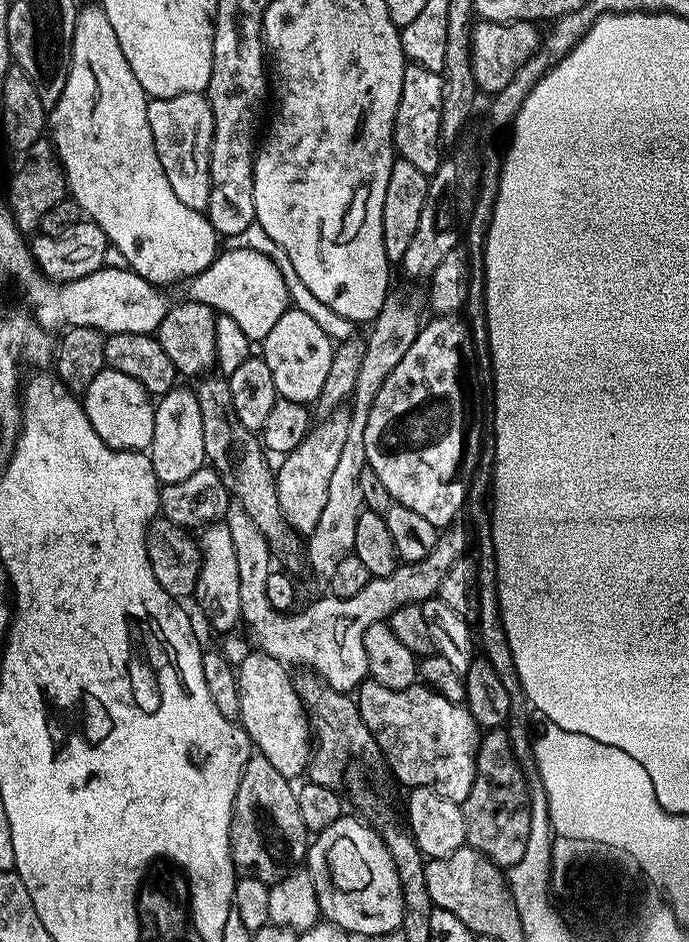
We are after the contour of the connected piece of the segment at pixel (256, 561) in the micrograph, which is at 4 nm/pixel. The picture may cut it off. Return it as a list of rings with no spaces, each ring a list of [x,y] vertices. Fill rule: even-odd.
[[[237,502],[230,504],[224,512],[224,523],[230,530],[238,559],[240,619],[243,627],[248,627],[249,638],[256,643],[253,645],[259,651],[280,660],[285,666],[300,664],[296,666],[303,666],[307,671],[321,676],[329,688],[349,694],[355,693],[368,676],[364,645],[366,630],[370,630],[372,624],[387,621],[392,612],[404,604],[421,605],[424,601],[433,599],[439,593],[447,571],[457,559],[465,555],[464,547],[470,544],[470,536],[462,529],[453,527],[437,539],[434,550],[430,550],[426,558],[413,564],[401,563],[385,576],[373,576],[360,593],[354,594],[354,598],[325,594],[309,608],[285,614],[270,606],[270,598],[266,598],[267,579],[274,566],[265,535],[244,507]]]

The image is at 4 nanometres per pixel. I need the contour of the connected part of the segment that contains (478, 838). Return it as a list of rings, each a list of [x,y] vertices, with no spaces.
[[[488,730],[481,735],[480,745],[476,751],[476,773],[470,786],[470,794],[466,794],[463,802],[466,822],[467,847],[478,850],[486,858],[495,862],[501,870],[512,868],[526,851],[526,838],[530,838],[530,818],[534,797],[528,793],[526,770],[520,764],[520,759],[509,740],[509,733],[504,730]]]

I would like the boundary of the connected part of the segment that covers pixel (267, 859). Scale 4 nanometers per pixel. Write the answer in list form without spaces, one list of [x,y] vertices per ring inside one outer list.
[[[262,755],[249,756],[242,770],[228,833],[233,864],[243,875],[258,878],[263,884],[279,884],[305,863],[310,834],[298,810],[296,788]]]

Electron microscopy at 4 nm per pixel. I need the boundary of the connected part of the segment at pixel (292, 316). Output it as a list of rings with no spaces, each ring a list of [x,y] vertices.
[[[292,306],[274,322],[274,330],[266,334],[264,339],[265,354],[263,360],[270,366],[270,374],[274,374],[274,386],[279,399],[311,405],[322,394],[322,385],[326,382],[326,374],[330,370],[330,362],[334,351],[334,341],[306,314],[301,308]]]

